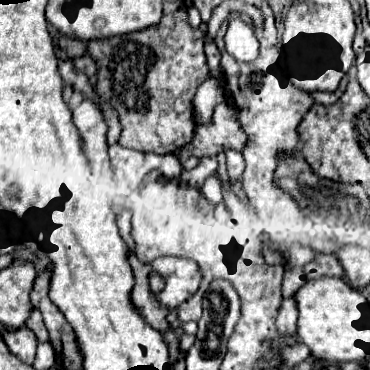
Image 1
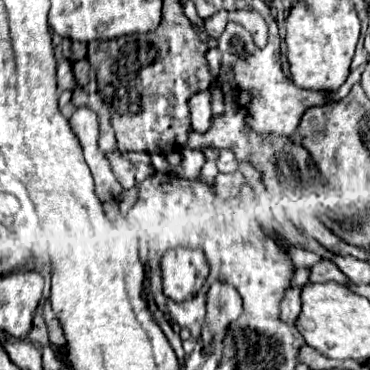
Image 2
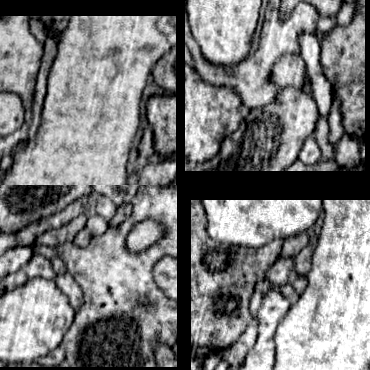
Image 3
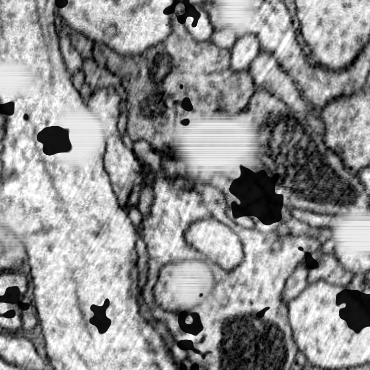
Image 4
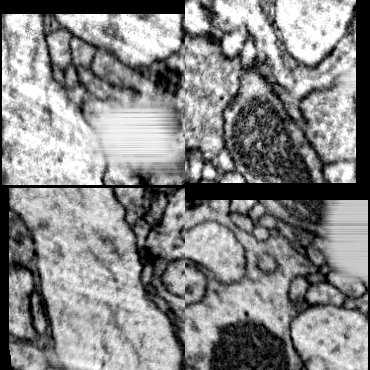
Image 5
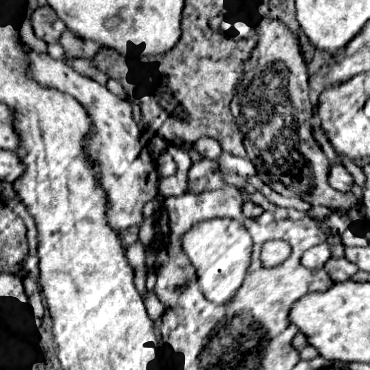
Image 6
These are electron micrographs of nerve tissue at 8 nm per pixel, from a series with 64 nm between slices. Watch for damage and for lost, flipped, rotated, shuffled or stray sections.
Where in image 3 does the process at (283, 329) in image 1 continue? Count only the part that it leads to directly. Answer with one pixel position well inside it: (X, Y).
(70, 288)

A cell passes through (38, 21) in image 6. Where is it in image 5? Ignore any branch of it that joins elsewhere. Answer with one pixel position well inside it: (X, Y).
(59, 43)

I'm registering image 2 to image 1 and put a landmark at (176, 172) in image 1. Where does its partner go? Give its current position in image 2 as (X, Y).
(168, 168)

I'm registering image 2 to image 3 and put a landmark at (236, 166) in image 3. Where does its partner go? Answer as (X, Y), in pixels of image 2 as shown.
(302, 186)

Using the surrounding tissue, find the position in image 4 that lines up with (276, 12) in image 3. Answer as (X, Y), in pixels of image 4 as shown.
(278, 22)

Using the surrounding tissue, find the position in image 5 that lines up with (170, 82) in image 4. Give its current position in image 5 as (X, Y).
(177, 98)

